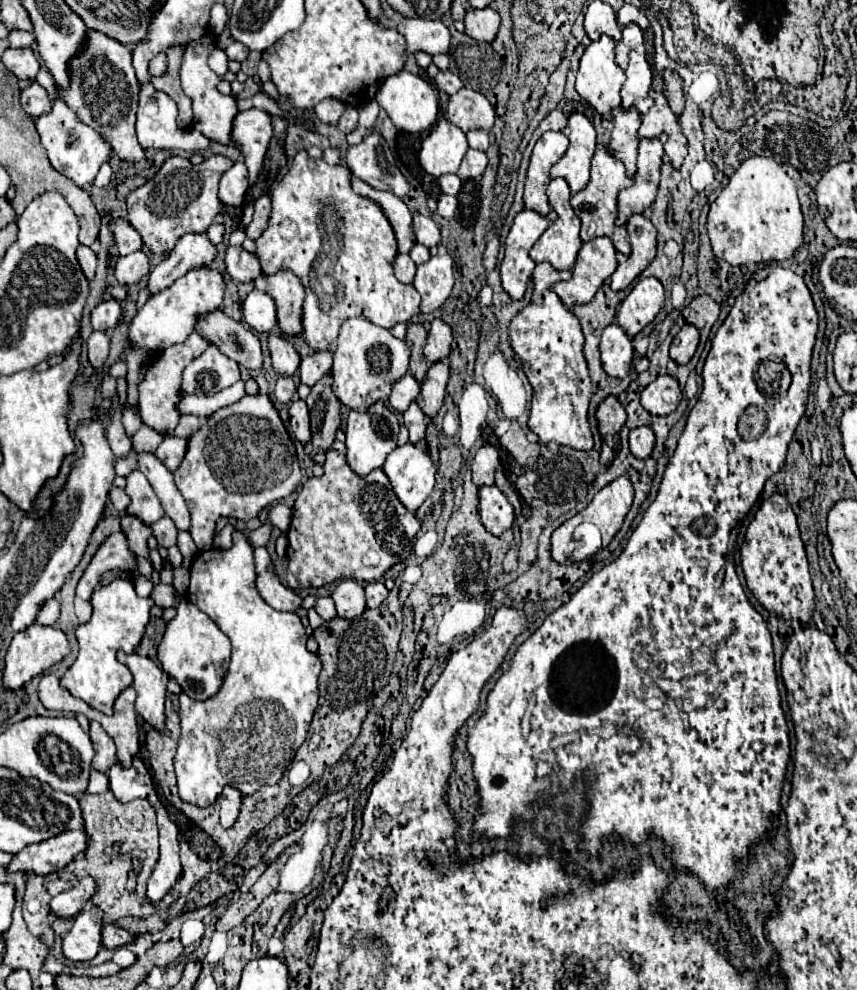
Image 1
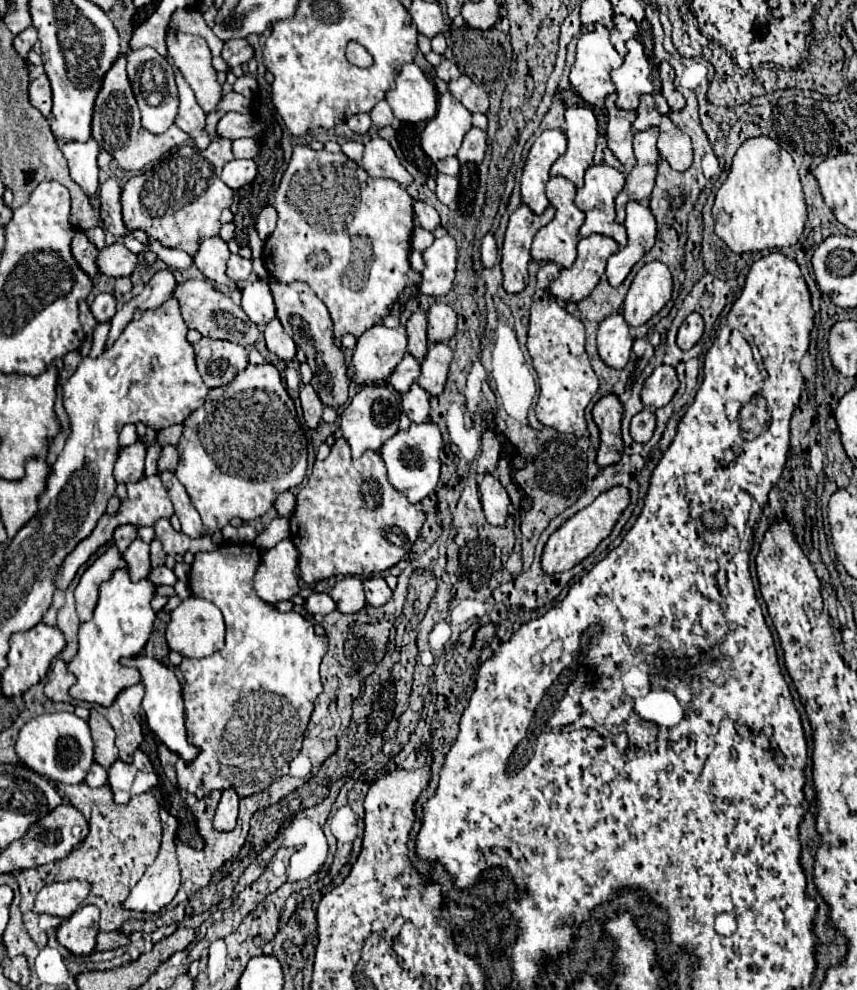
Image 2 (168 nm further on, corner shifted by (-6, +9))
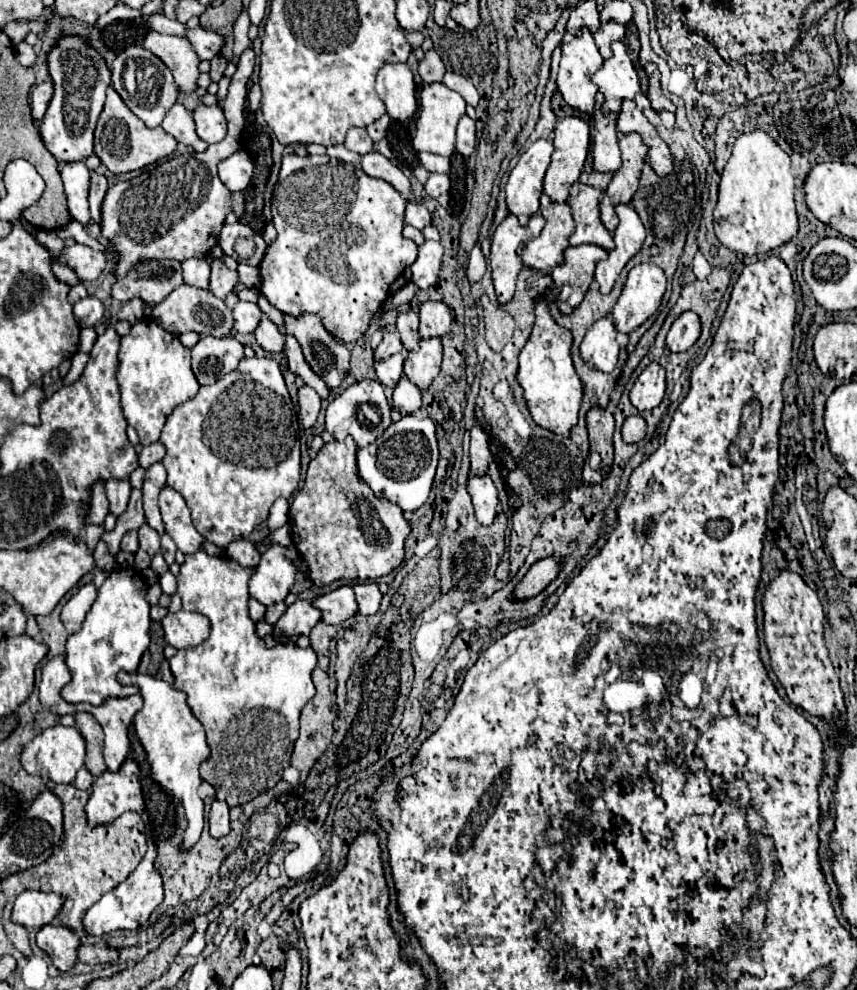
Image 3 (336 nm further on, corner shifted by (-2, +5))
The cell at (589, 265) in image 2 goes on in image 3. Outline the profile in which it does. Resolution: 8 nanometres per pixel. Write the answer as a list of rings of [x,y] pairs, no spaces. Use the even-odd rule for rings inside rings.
[[[577,245],[577,247],[569,247],[565,251],[565,265],[559,265],[553,269],[551,277],[559,289],[557,295],[557,307],[561,309],[561,313],[571,313],[585,297],[591,281],[593,281],[593,273],[595,273],[595,265],[601,259],[607,259],[607,251],[599,245]],[[563,285],[569,285],[569,295],[565,299],[563,293]]]

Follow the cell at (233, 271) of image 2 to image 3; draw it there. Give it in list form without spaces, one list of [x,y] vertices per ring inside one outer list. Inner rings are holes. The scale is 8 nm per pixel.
[[[215,249],[211,255],[213,255],[213,265],[211,265],[211,285],[209,285],[209,291],[215,297],[225,299],[235,289],[235,285],[239,283],[239,275],[237,275],[237,271],[231,271],[231,269],[227,269],[221,263],[221,255],[223,253],[219,249]]]

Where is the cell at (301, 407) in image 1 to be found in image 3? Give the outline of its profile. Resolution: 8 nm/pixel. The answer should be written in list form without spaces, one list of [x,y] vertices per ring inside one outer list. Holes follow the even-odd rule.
[[[303,385],[303,387],[299,389],[299,409],[301,409],[301,421],[303,421],[303,425],[305,425],[307,429],[313,427],[315,421],[317,421],[319,409],[321,409],[321,399],[319,399],[319,395],[317,395],[311,387],[307,387],[307,385]]]

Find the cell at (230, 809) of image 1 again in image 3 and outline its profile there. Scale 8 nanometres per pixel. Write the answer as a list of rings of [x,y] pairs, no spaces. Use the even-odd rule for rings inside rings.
[[[213,801],[211,813],[209,813],[209,827],[211,827],[211,837],[219,839],[229,833],[229,805],[225,801]]]

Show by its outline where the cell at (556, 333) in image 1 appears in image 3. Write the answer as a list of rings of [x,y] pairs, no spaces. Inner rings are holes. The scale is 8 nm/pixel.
[[[537,299],[535,325],[527,345],[519,355],[517,381],[525,391],[525,401],[533,421],[539,427],[563,437],[569,437],[571,429],[577,425],[577,413],[583,403],[583,381],[579,381],[579,375],[575,373],[571,361],[571,341],[571,331],[557,325],[547,309],[547,303],[543,299]]]

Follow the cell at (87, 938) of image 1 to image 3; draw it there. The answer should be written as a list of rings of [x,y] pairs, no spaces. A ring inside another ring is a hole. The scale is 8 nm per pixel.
[[[45,925],[37,933],[37,945],[51,957],[53,965],[65,973],[77,963],[77,949],[81,939],[73,929]]]

